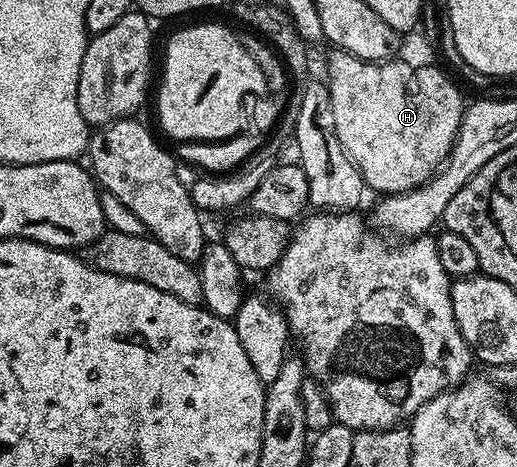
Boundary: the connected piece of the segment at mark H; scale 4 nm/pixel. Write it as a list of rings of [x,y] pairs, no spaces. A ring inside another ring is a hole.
[[[334,50],[331,53],[325,79],[332,98],[332,118],[336,118],[336,138],[340,138],[340,146],[344,146],[348,158],[358,167],[363,185],[382,196],[395,196],[432,179],[445,164],[462,125],[461,90],[438,66],[417,69],[399,58],[367,62],[347,52]]]

